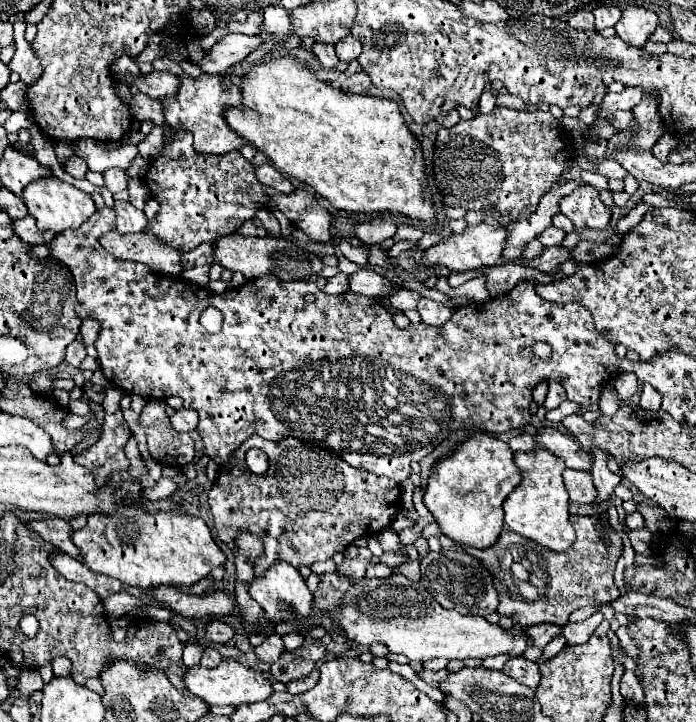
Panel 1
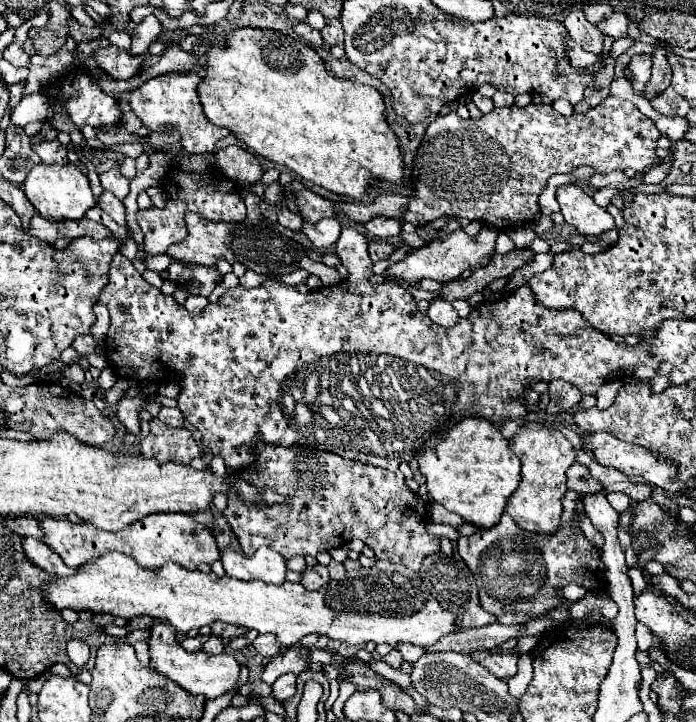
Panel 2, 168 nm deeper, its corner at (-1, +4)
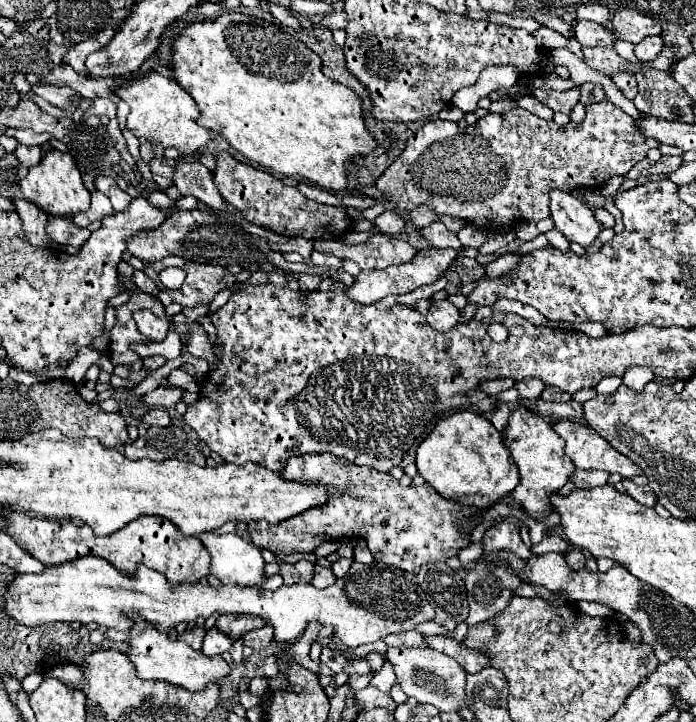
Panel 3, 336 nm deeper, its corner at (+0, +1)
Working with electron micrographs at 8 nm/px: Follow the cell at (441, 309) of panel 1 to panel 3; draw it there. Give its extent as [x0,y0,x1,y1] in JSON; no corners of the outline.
[427,301,461,331]

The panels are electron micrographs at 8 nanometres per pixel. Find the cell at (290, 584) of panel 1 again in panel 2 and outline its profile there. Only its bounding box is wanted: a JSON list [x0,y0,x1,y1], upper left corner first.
[222,546,286,584]

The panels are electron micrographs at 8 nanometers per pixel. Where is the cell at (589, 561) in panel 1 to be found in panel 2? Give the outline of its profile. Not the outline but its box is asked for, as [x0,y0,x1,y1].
[458,512,602,616]

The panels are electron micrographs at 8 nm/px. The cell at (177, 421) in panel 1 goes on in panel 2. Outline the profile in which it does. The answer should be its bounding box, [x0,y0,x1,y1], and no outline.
[158,408,184,428]

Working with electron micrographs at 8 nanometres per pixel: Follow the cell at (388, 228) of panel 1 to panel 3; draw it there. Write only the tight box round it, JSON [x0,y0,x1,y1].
[375,211,405,235]

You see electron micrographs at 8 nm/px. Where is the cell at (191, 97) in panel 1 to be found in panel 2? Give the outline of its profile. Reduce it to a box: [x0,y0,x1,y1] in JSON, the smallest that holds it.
[130,72,228,154]

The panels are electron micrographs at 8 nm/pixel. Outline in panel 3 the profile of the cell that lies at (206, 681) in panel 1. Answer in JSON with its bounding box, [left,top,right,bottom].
[127,621,231,693]

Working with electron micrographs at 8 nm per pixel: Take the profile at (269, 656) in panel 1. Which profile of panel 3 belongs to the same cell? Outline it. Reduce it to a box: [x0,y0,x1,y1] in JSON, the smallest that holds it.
[245,625,273,651]

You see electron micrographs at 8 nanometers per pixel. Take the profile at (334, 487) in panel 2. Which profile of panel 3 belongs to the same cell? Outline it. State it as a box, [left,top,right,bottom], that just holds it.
[247,453,481,573]

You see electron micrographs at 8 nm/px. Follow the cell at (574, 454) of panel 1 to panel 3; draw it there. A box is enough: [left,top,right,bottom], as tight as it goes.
[623,479,655,507]

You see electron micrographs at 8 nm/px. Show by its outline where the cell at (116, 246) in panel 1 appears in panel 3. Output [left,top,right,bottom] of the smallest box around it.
[47,217,91,247]

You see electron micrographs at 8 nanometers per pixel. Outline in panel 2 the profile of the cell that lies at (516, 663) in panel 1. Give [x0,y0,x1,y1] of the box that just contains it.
[470,650,518,678]

